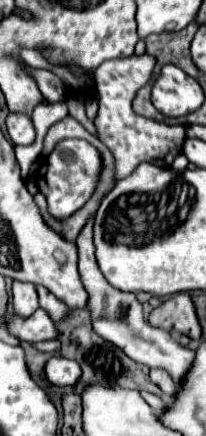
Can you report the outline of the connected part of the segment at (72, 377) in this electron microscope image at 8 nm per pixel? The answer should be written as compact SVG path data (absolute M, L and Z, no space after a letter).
M53 356L45 364L45 376L53 386L73 386L81 376L81 368L73 360Z

